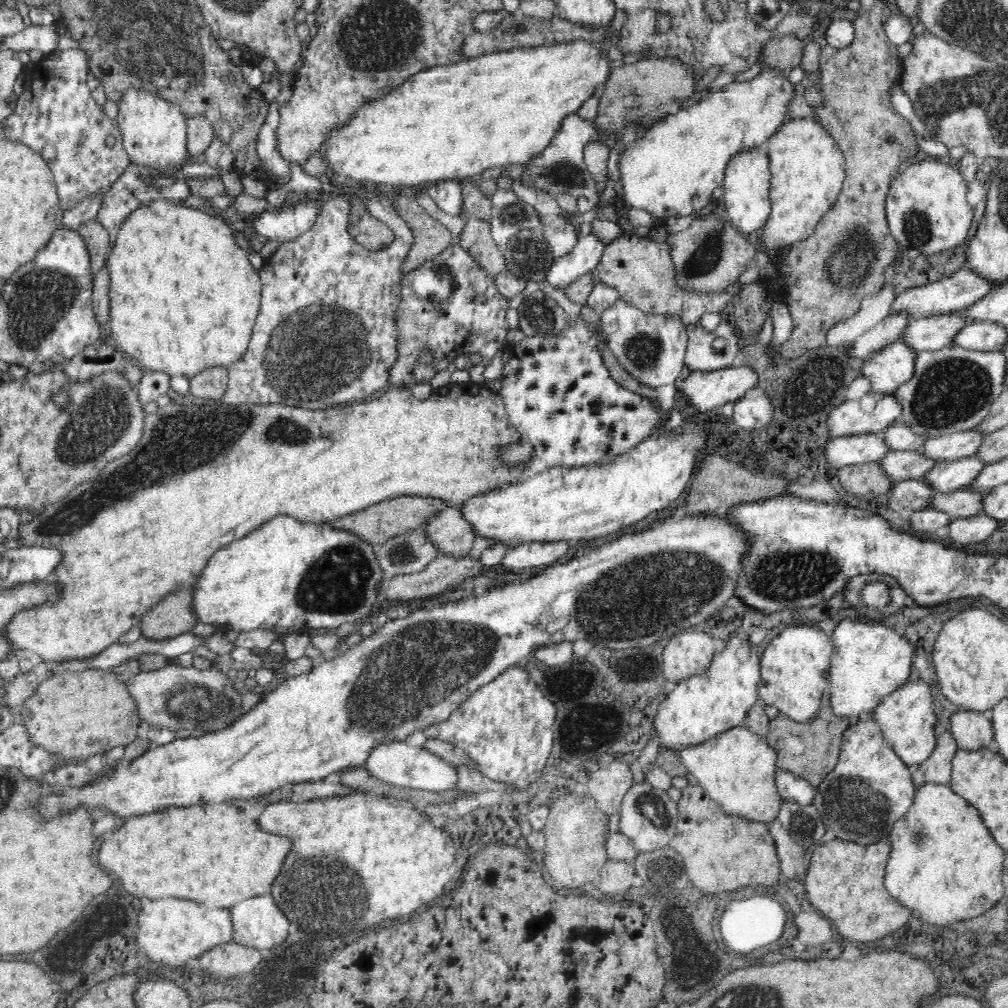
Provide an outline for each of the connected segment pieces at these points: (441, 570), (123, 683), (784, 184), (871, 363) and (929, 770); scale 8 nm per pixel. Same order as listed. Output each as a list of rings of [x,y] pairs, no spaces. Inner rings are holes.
[[[478,543],[475,549],[464,553],[463,555],[452,555],[452,553],[442,553],[433,560],[422,572],[405,574],[384,580],[380,584],[380,592],[382,592],[382,598],[392,599],[416,599],[416,598],[426,598],[430,595],[435,595],[440,592],[444,592],[446,588],[450,585],[459,586],[460,583],[472,576],[476,577],[481,575],[484,570],[484,564],[480,560],[480,549],[485,544]]]
[[[87,668],[83,671],[52,674],[40,684],[38,691],[24,701],[18,709],[21,724],[28,728],[32,743],[42,746],[48,751],[60,753],[68,762],[81,761],[100,752],[110,751],[115,746],[132,746],[138,738],[140,728],[139,704],[130,693],[127,678],[112,669]]]
[[[792,118],[765,142],[771,172],[771,214],[759,241],[763,250],[805,241],[836,202],[845,180],[845,159],[827,129],[813,118]]]
[[[900,338],[883,347],[875,358],[864,361],[862,376],[870,380],[871,391],[894,393],[899,386],[912,380],[914,370],[916,370],[916,358],[918,358],[918,355],[919,353],[916,352],[916,349],[908,341]]]
[[[950,728],[938,736],[935,735],[935,745],[931,755],[918,765],[913,774],[916,786],[919,787],[930,781],[948,784],[951,779],[952,761],[958,749],[957,740]]]

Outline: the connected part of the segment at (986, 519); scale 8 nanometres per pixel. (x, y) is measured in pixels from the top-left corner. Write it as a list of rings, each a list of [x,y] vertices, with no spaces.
[[[982,512],[976,516],[953,519],[942,534],[948,543],[963,547],[990,538],[996,530],[1000,531],[1002,522],[1003,520]]]

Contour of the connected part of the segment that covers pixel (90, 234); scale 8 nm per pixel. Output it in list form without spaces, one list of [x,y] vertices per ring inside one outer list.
[[[96,219],[82,224],[77,231],[85,242],[90,257],[90,273],[92,273],[94,280],[105,266],[110,240],[112,239],[111,234],[104,230]]]

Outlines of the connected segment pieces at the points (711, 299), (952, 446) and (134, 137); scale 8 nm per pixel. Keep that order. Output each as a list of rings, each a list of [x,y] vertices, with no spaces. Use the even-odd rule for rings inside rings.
[[[622,234],[606,245],[606,250],[595,266],[598,270],[600,281],[612,286],[619,292],[620,298],[638,309],[650,314],[680,315],[684,323],[698,323],[706,312],[716,312],[732,304],[734,298],[740,294],[746,284],[762,279],[766,256],[760,254],[760,260],[756,264],[750,264],[749,268],[736,278],[732,286],[726,286],[722,291],[708,291],[700,293],[694,288],[683,288],[678,281],[676,263],[672,259],[672,245],[668,242],[656,242],[648,237],[629,236]]]
[[[974,427],[928,438],[921,449],[926,455],[938,459],[938,462],[956,460],[976,455],[986,436],[984,431]]]
[[[128,87],[121,92],[117,106],[119,129],[132,164],[163,172],[167,167],[180,169],[187,162],[187,121],[177,104],[155,95],[152,90]]]

